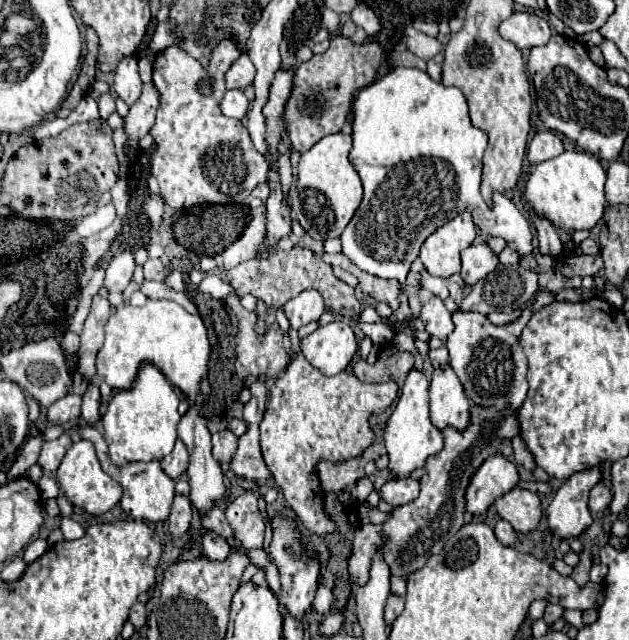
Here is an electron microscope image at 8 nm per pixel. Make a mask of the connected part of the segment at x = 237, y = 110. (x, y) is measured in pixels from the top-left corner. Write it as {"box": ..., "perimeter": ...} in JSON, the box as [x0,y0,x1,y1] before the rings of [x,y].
{"box":[220,89,248,119],"perimeter":[[[232,89],[226,91],[220,103],[220,109],[226,117],[234,117],[234,119],[242,119],[248,111],[248,99],[240,89]]]}

